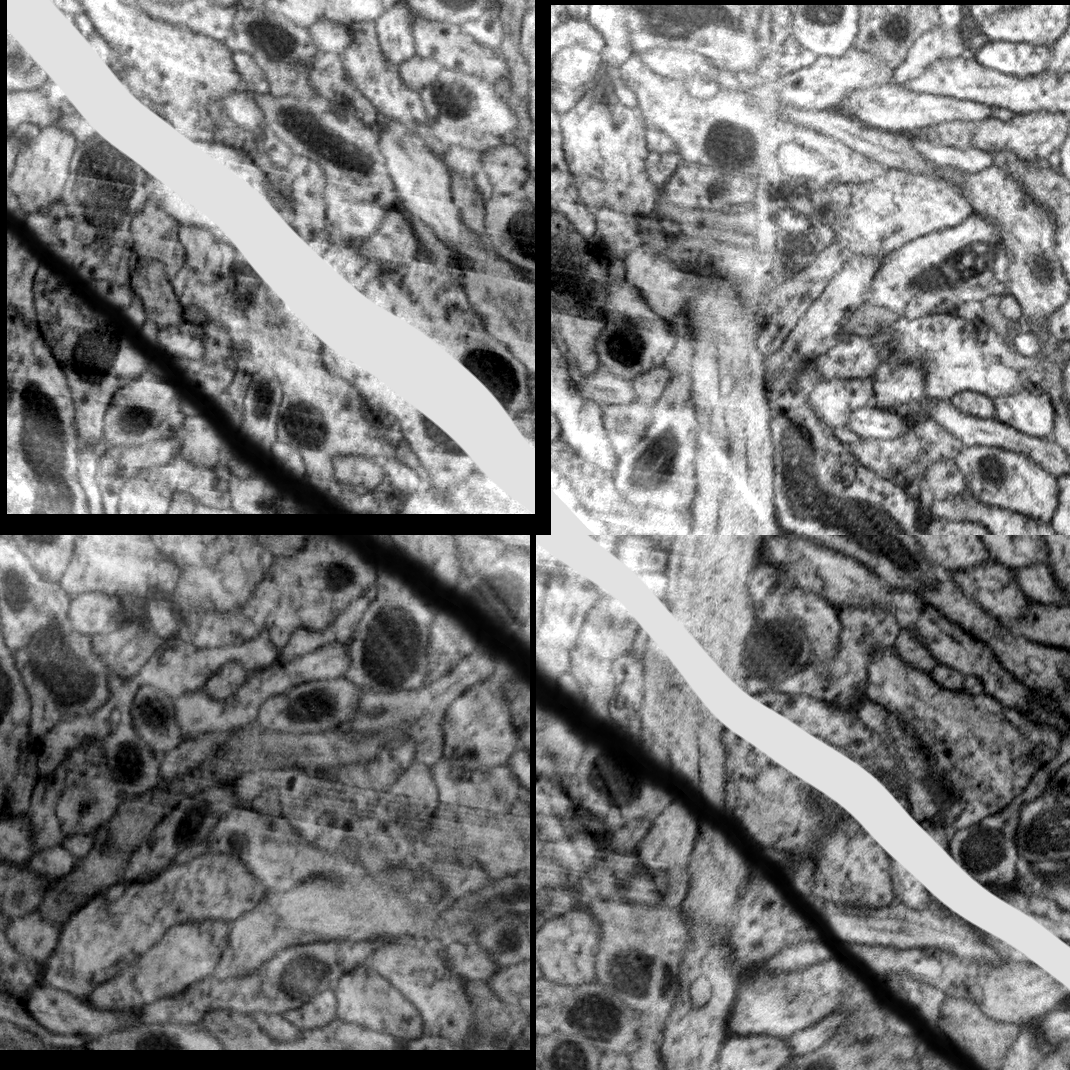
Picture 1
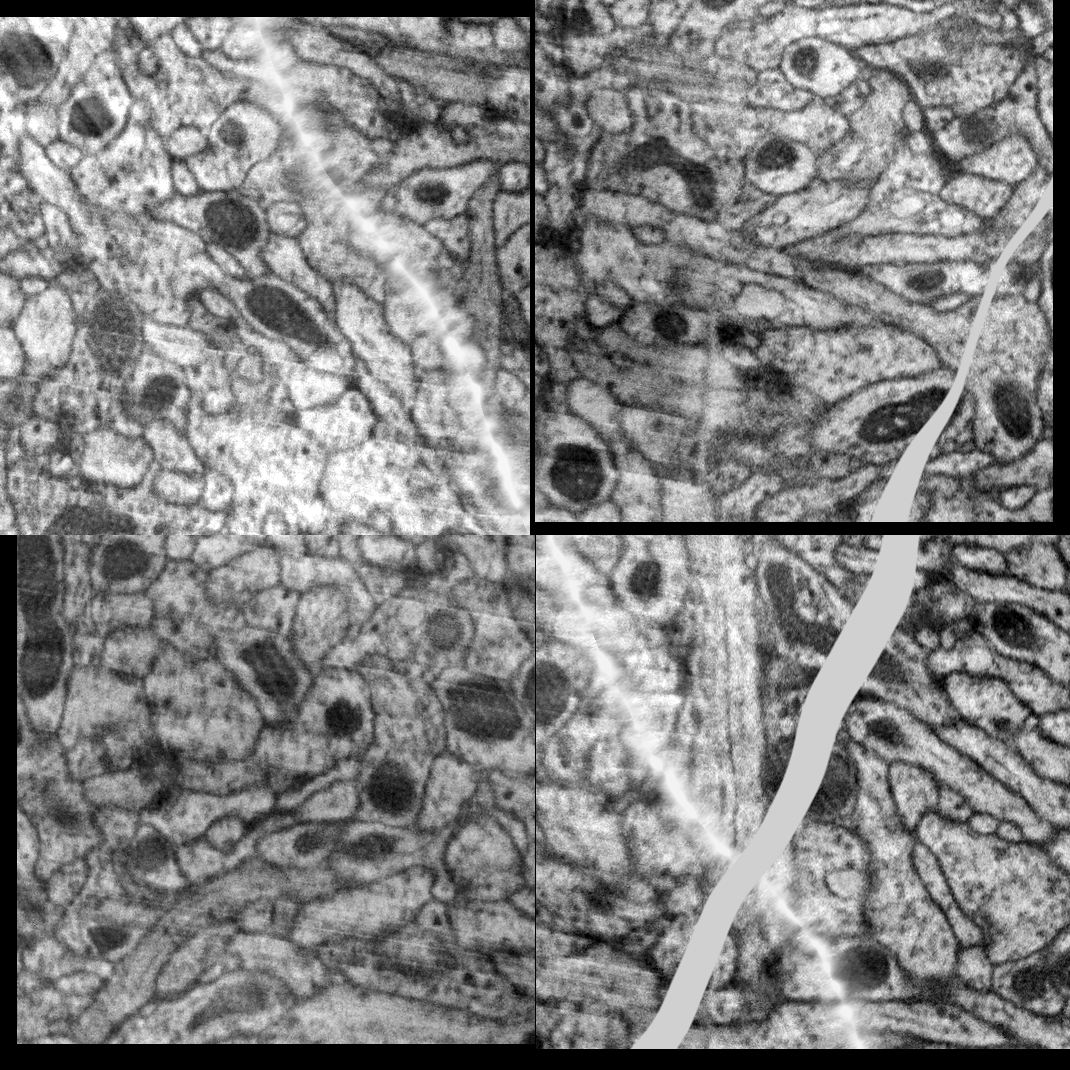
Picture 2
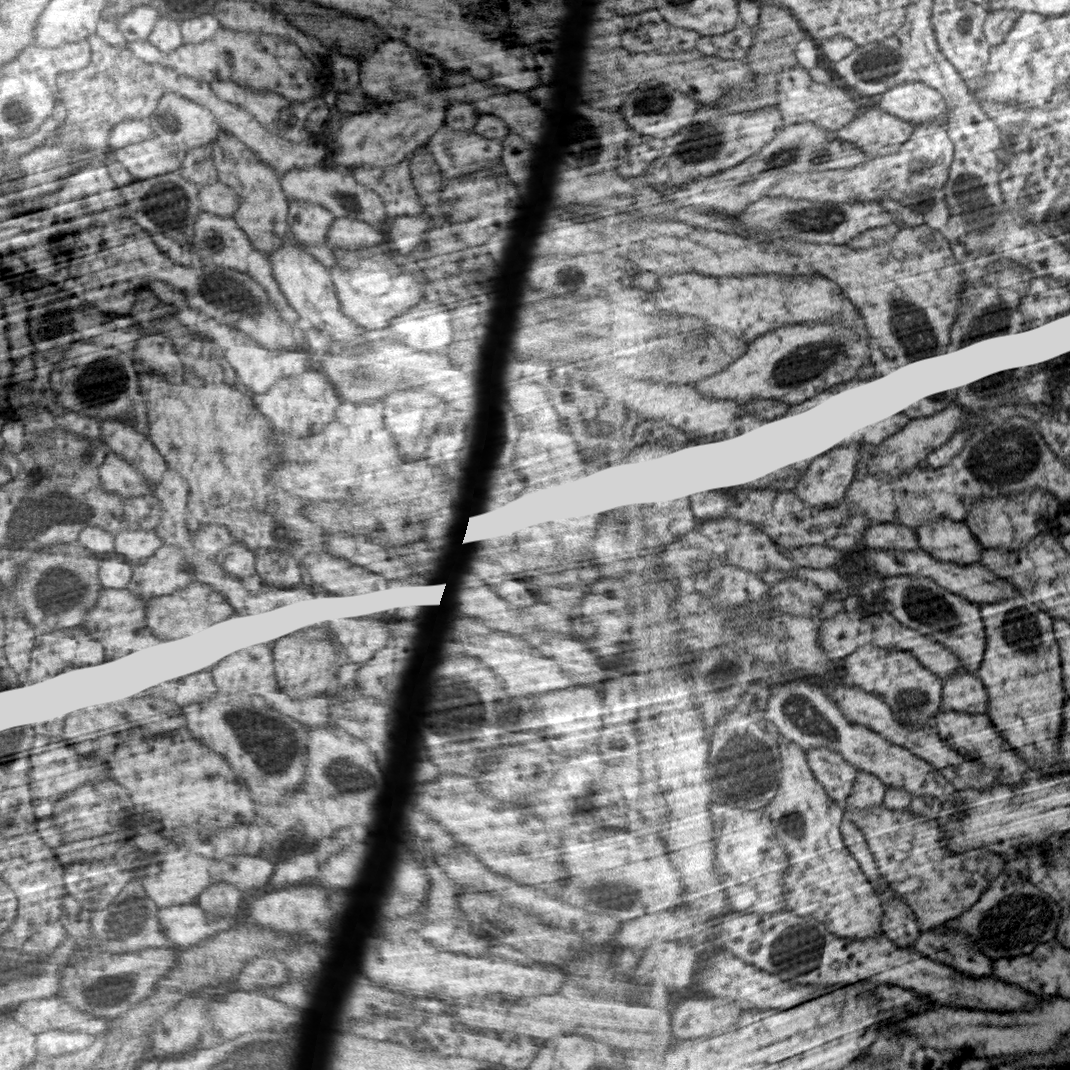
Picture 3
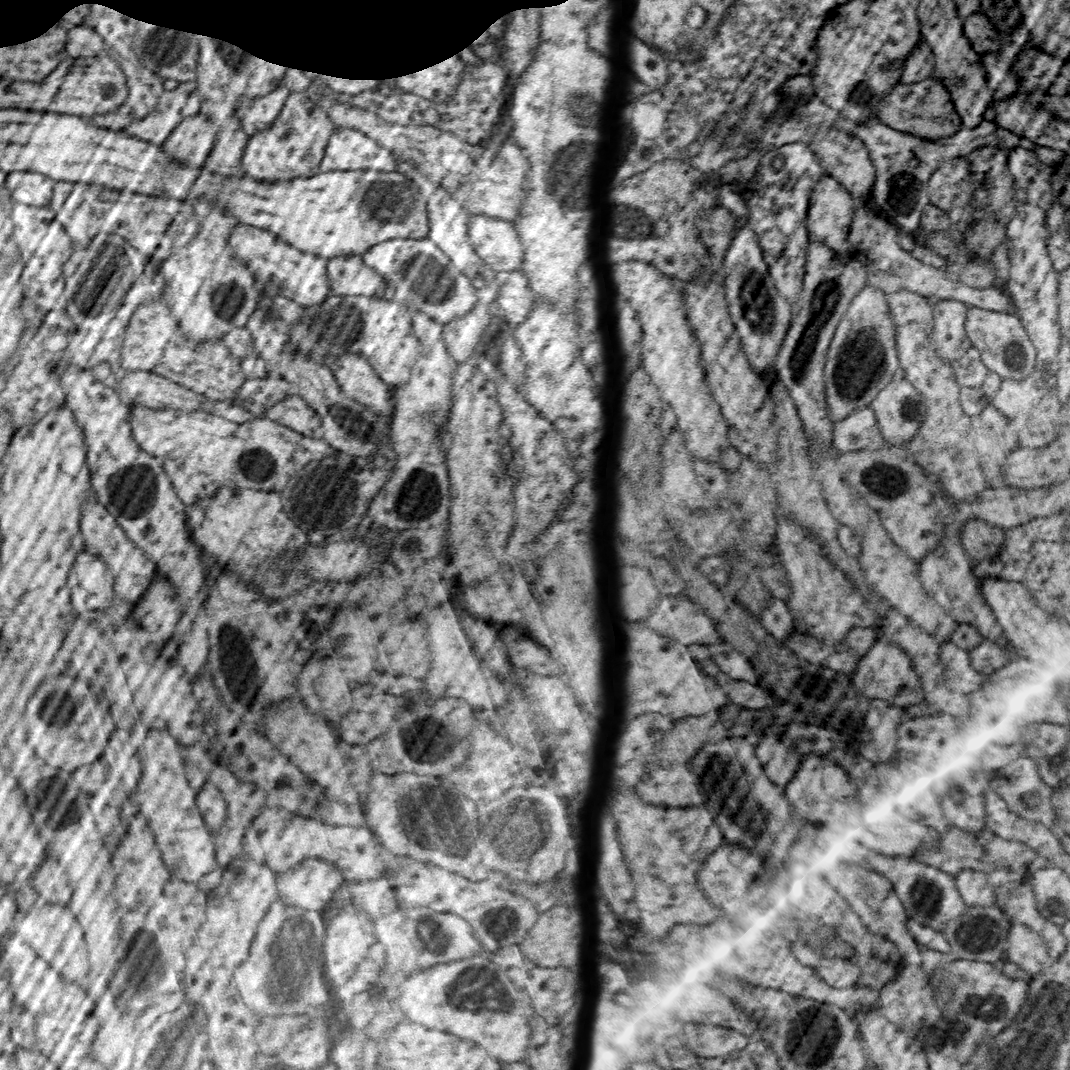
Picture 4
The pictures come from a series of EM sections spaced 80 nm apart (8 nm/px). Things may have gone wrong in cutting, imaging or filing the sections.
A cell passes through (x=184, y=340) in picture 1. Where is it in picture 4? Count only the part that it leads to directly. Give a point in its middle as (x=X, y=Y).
(x=709, y=1043)

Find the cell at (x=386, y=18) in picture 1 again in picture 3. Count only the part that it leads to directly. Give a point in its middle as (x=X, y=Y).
(x=306, y=222)

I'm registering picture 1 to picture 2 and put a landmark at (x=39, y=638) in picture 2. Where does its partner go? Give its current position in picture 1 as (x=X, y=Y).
(x=50, y=495)

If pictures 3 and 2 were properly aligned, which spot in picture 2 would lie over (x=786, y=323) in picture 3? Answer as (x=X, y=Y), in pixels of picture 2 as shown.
(x=880, y=383)

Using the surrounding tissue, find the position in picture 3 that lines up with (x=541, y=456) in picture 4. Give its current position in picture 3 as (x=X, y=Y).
(x=735, y=556)

